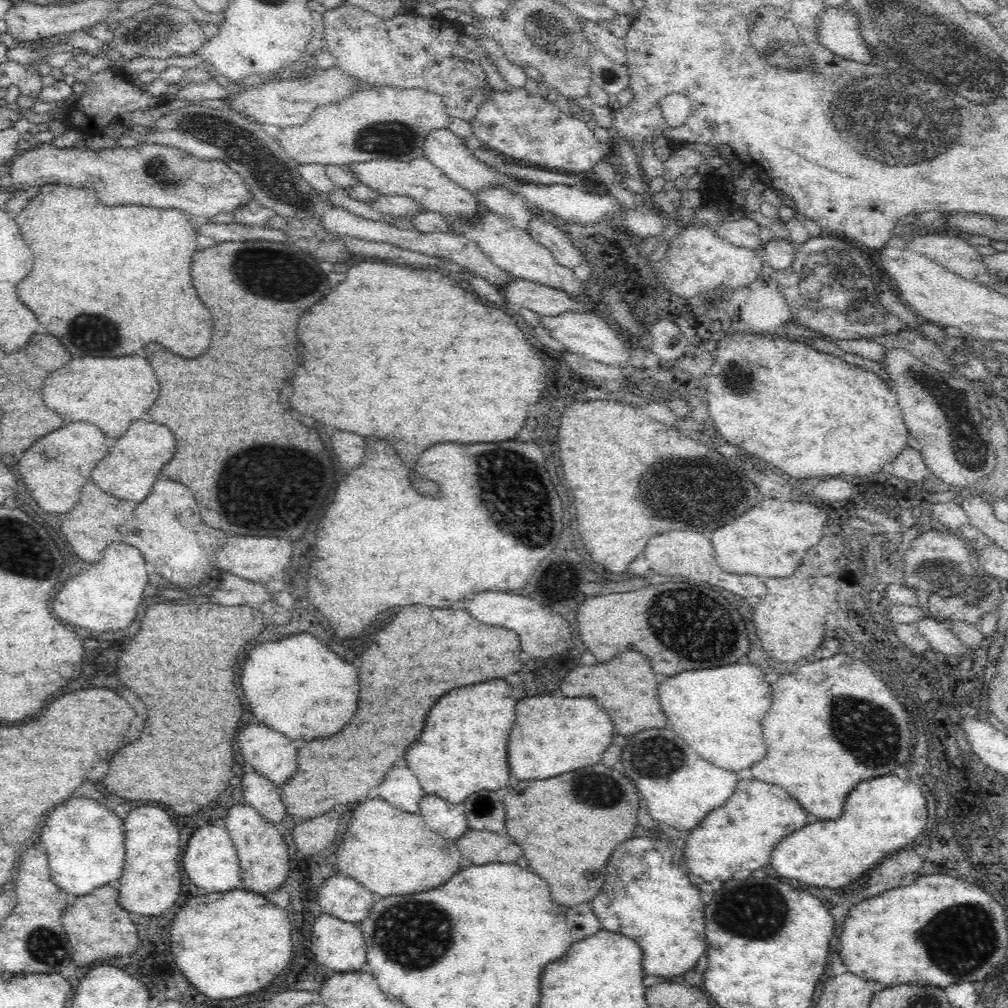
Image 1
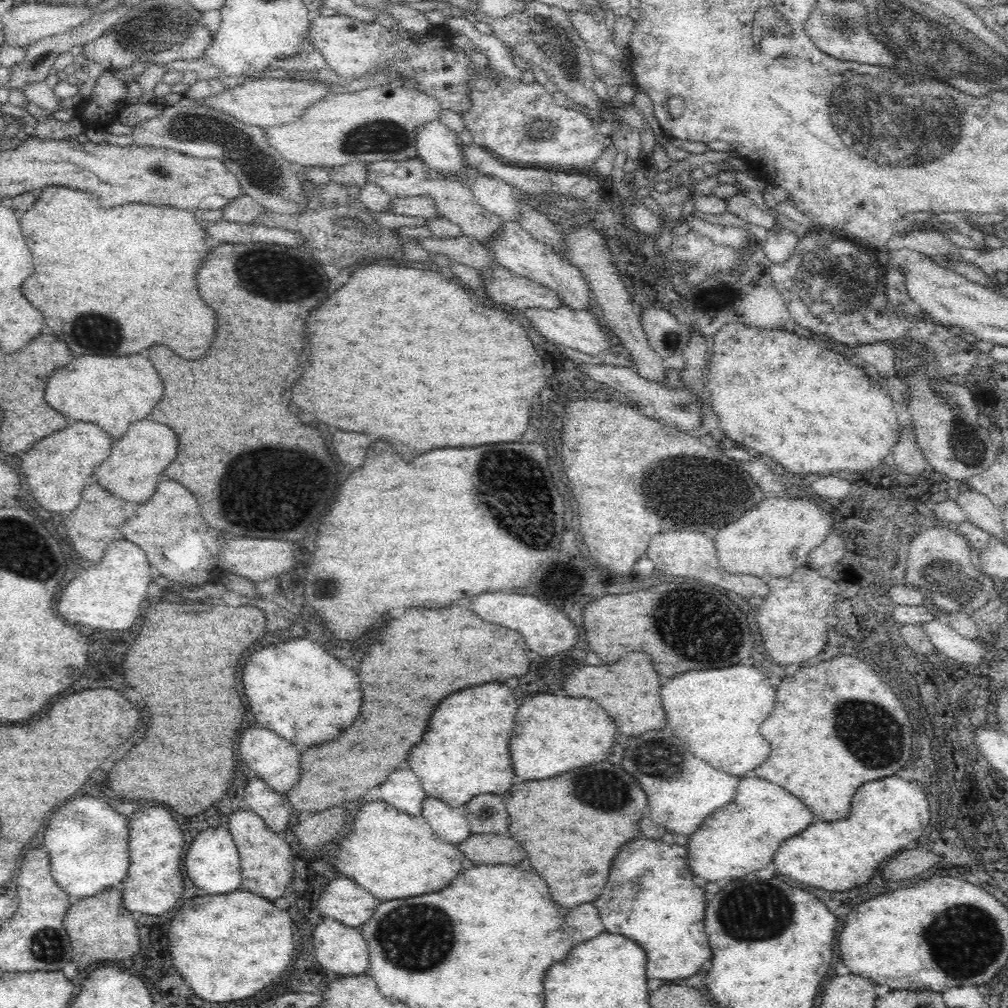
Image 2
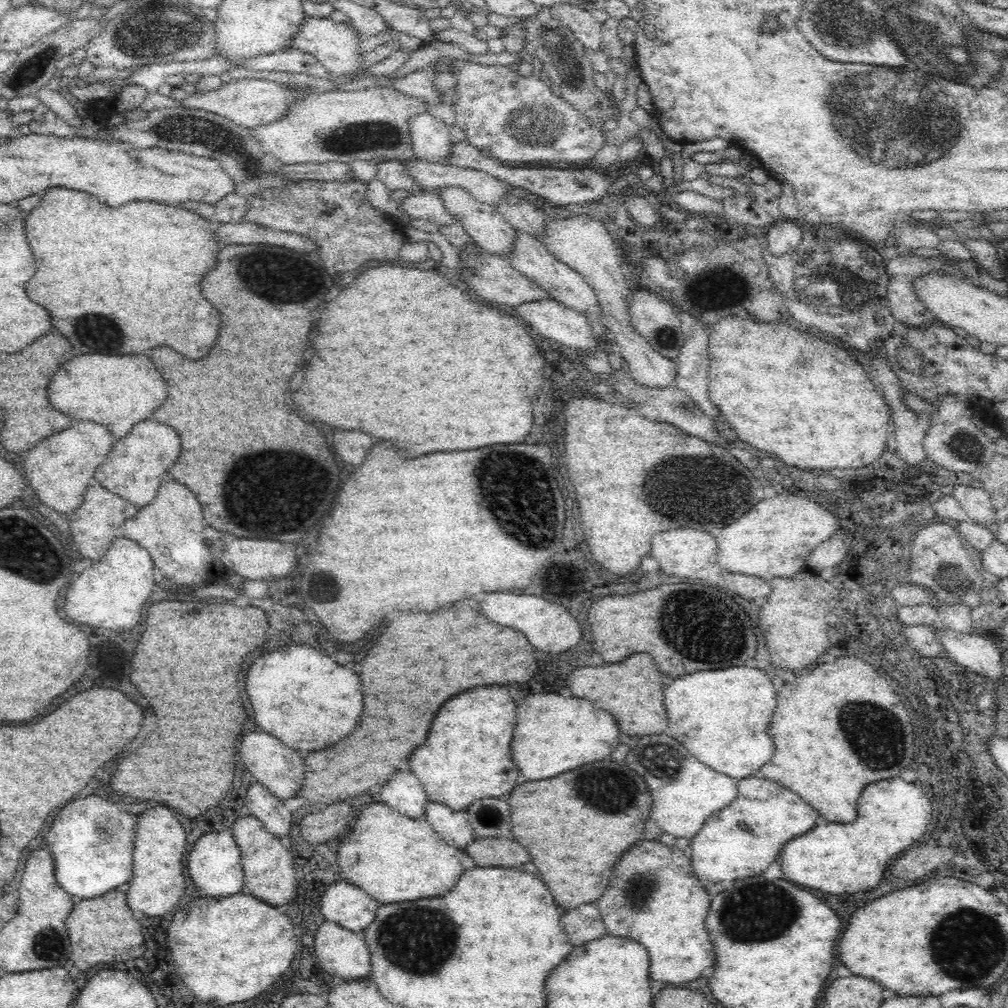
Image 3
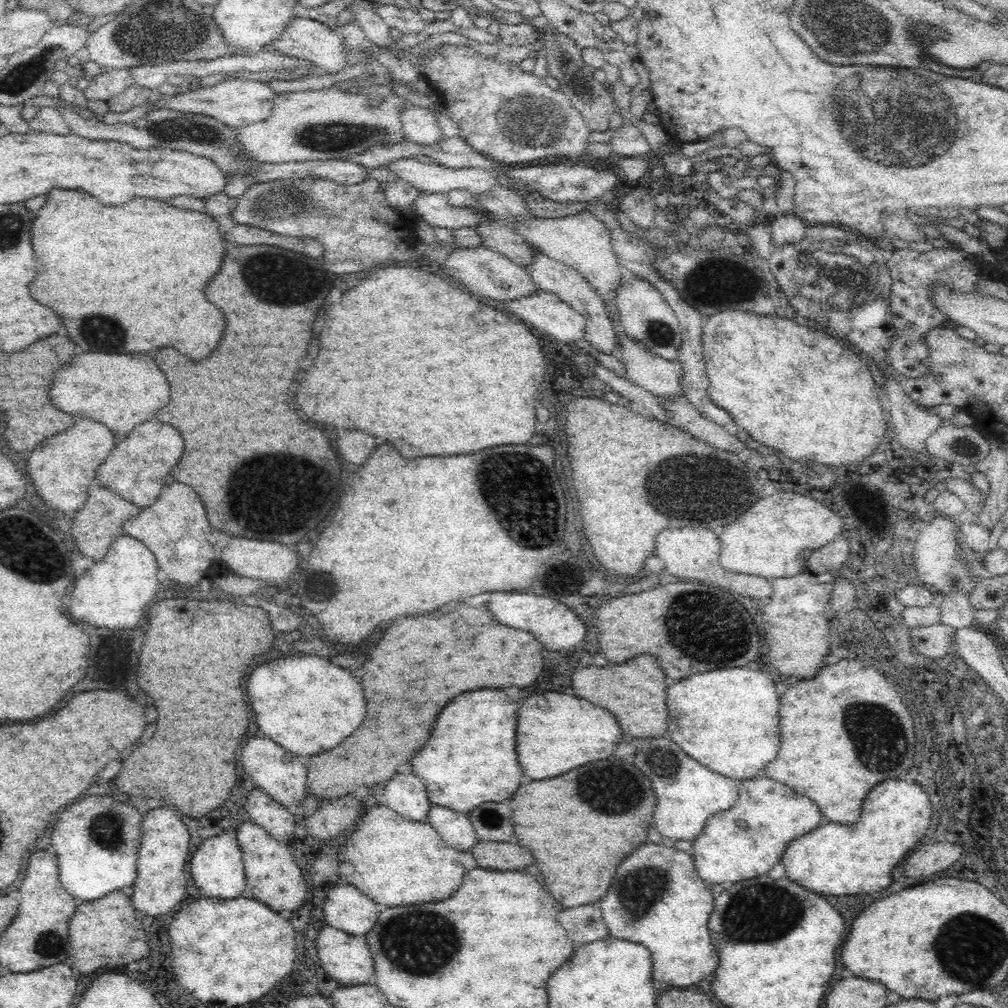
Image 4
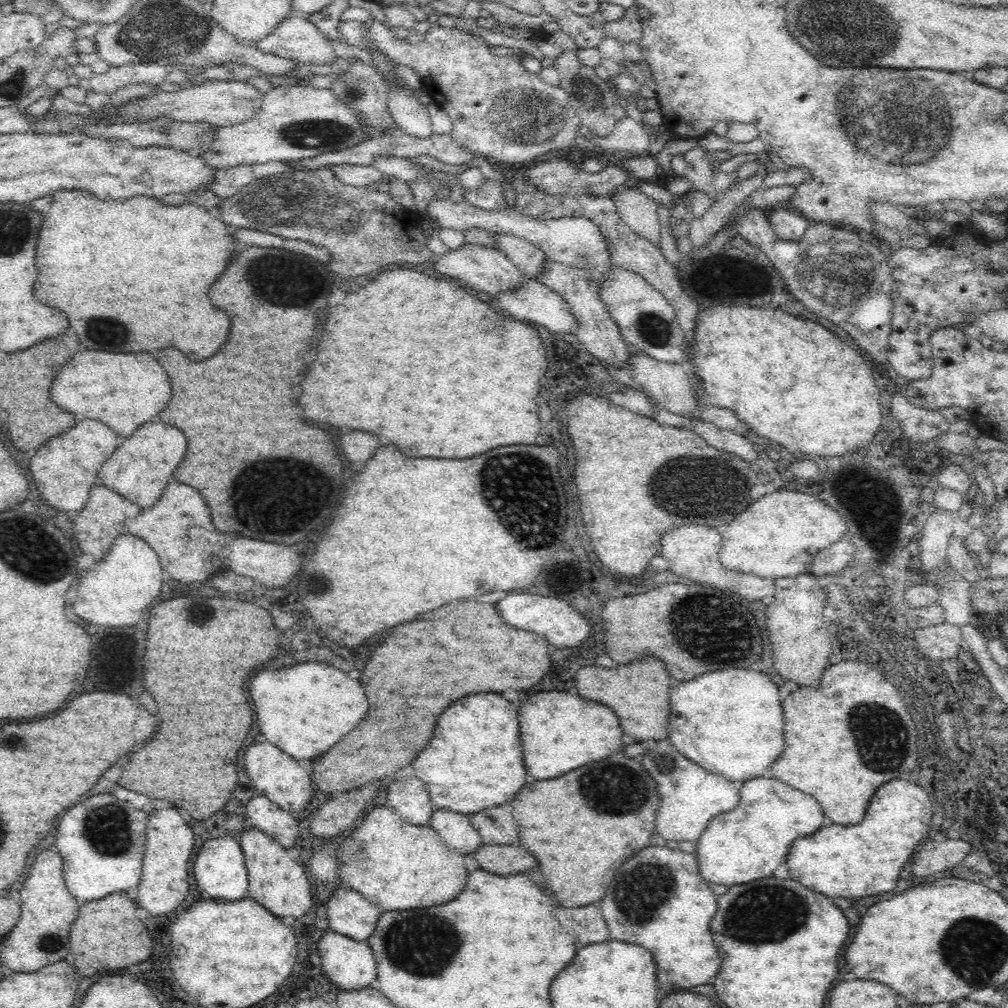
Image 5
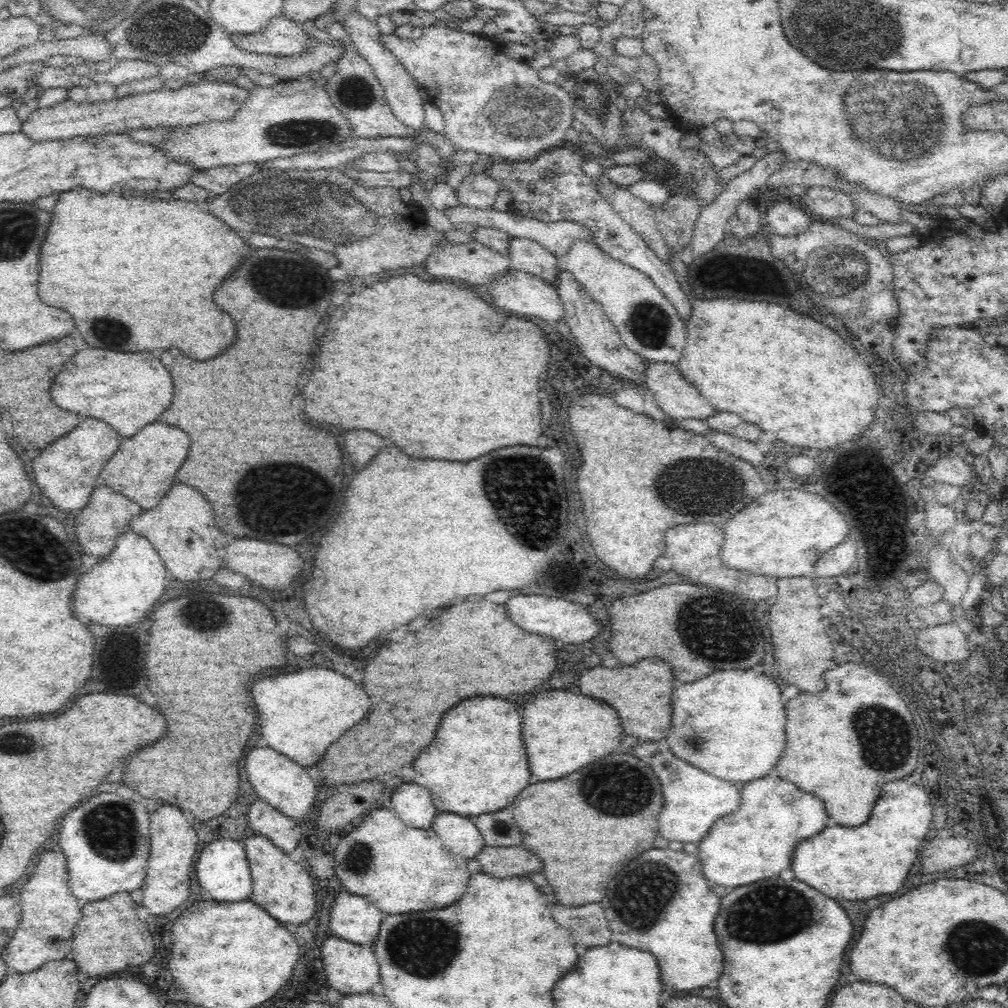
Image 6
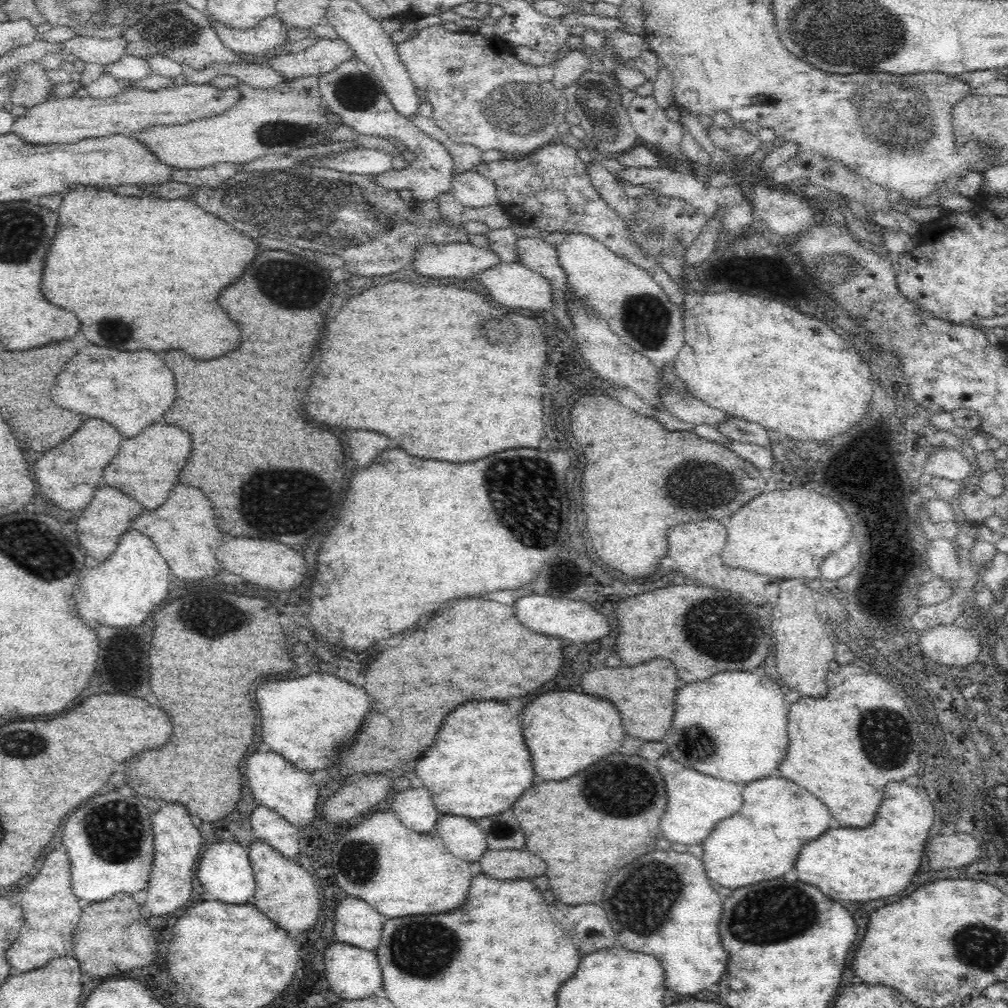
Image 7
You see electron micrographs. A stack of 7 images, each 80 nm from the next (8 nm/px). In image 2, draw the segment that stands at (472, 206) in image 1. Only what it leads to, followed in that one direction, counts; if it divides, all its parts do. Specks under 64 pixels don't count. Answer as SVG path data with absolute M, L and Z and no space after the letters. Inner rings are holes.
M411 158L410 160L394 161L381 160L364 164L366 168L366 181L374 183L391 197L424 196L432 198L436 209L442 217L446 217L454 224L457 224L464 235L475 238L482 245L490 243L498 232L502 232L503 219L492 212L487 212L476 198L472 191L461 185L459 181L446 176L429 168L421 158Z

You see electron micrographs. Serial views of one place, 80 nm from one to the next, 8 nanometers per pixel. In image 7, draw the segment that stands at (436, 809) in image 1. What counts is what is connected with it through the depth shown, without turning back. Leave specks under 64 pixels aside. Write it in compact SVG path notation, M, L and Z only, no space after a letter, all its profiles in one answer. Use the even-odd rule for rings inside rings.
M442 813L435 827L446 848L469 863L478 861L489 849L484 832L474 819Z

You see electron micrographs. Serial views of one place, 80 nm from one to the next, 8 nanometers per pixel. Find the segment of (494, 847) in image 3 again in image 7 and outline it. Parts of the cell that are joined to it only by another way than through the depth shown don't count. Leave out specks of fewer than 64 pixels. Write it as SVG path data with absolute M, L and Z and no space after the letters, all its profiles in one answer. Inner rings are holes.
M486 850L480 858L481 871L490 878L534 878L546 872L546 862L526 850Z

